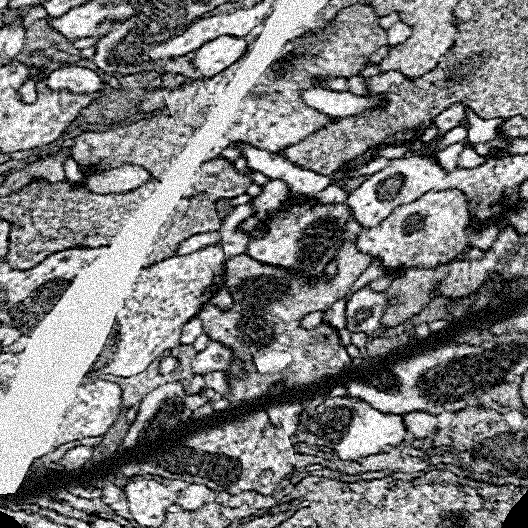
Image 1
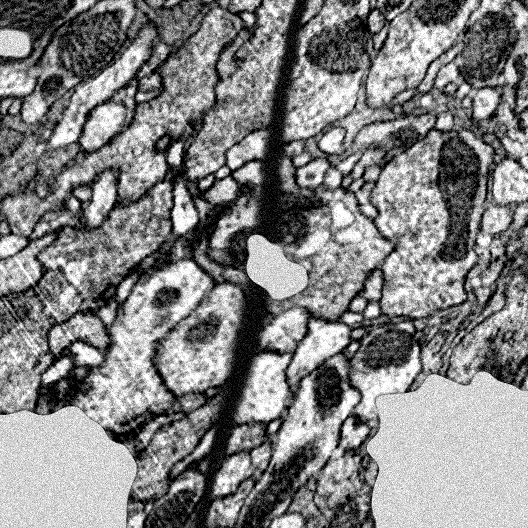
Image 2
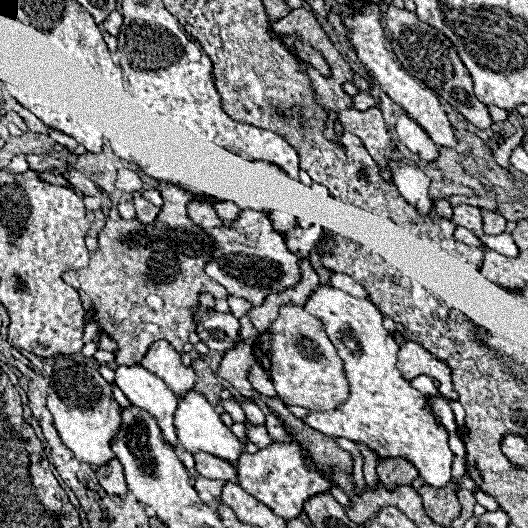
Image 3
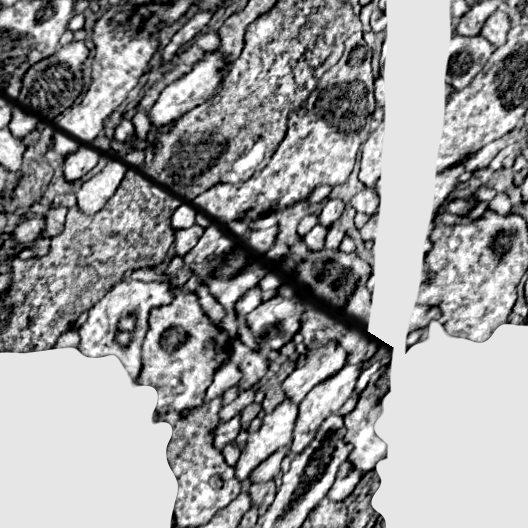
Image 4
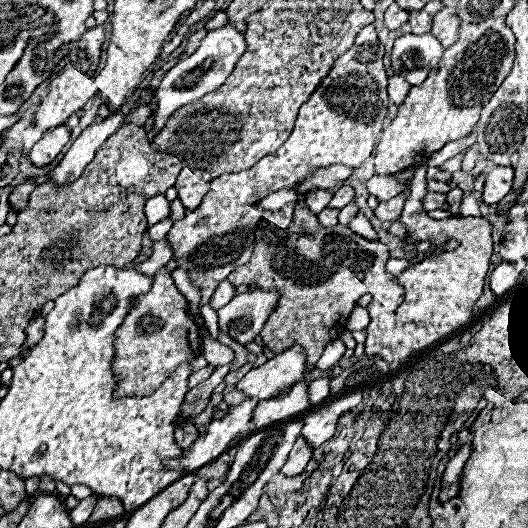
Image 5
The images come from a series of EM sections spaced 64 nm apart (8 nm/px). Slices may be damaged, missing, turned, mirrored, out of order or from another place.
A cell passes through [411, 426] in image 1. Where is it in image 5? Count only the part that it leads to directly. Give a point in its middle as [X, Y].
[299, 455]

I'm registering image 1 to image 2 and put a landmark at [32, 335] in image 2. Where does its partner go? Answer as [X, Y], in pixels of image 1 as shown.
[473, 92]

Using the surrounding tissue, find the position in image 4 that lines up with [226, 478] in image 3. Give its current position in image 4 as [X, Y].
[250, 483]

